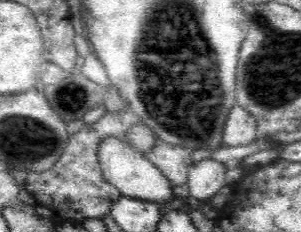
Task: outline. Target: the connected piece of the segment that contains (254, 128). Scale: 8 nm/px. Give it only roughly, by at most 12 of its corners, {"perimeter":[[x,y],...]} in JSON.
{"perimeter":[[238,104],[223,127],[223,145],[258,139],[258,121]]}

